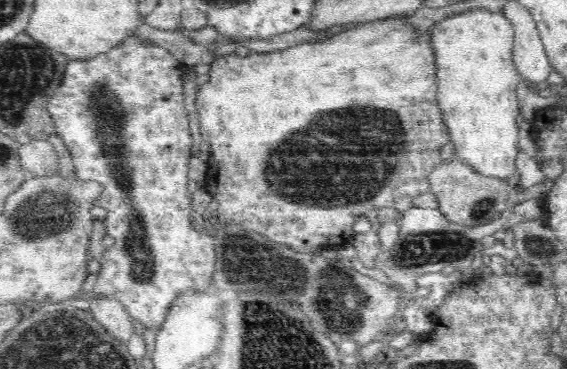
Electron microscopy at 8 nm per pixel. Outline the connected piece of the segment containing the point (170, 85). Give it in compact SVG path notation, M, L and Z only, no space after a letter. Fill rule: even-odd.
M131 35L125 39L119 46L100 54L92 59L71 60L66 68L64 80L62 84L54 91L50 97L48 104L48 112L54 121L54 132L62 139L73 158L76 179L88 182L98 182L103 186L102 194L96 198L96 206L100 206L107 210L104 219L106 234L114 238L114 244L104 252L103 257L99 260L100 270L98 279L90 290L92 298L99 299L98 296L114 299L126 306L126 310L133 321L143 324L144 328L152 328L156 332L162 326L166 318L166 312L170 308L170 304L174 302L174 298L179 297L184 291L192 289L192 291L204 291L208 288L209 280L214 272L214 264L216 262L216 249L213 234L208 232L198 232L190 223L190 211L192 208L192 193L188 192L189 173L188 167L192 156L192 135L188 127L188 114L184 104L184 94L182 91L183 84L181 77L184 74L180 71L179 66L182 64L168 51L150 44L144 39L136 38Z

